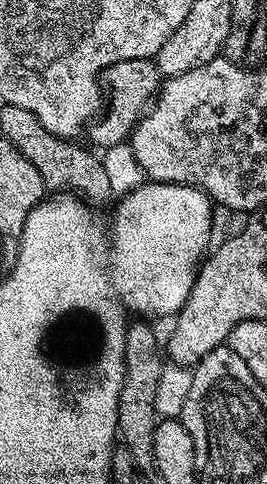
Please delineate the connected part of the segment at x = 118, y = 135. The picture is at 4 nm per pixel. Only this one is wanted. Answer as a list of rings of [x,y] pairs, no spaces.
[[[133,59],[132,61],[116,61],[116,65],[102,72],[100,79],[104,84],[104,110],[100,115],[102,123],[98,123],[99,121],[87,123],[84,135],[95,143],[93,144],[95,148],[105,149],[129,140],[135,125],[146,114],[157,96],[160,76],[154,59]]]

